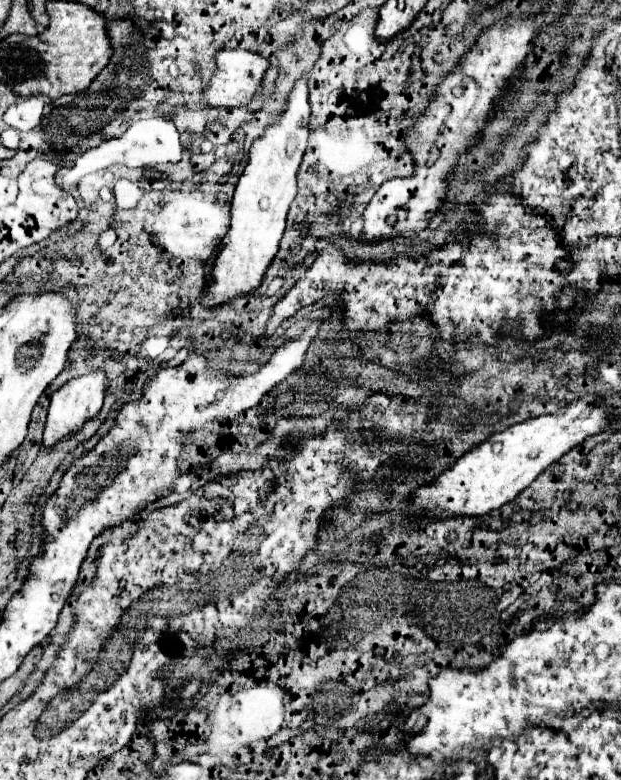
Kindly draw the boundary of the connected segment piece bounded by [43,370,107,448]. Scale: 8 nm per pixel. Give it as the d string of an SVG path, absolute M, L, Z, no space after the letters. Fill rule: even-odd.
M95 370L95 372L87 372L83 376L69 380L65 386L61 386L57 392L53 392L49 414L47 414L47 424L45 424L45 434L43 434L43 446L47 446L47 448L55 446L67 434L77 432L87 418L97 416L97 412L103 406L105 386L107 386L107 374L103 370Z

